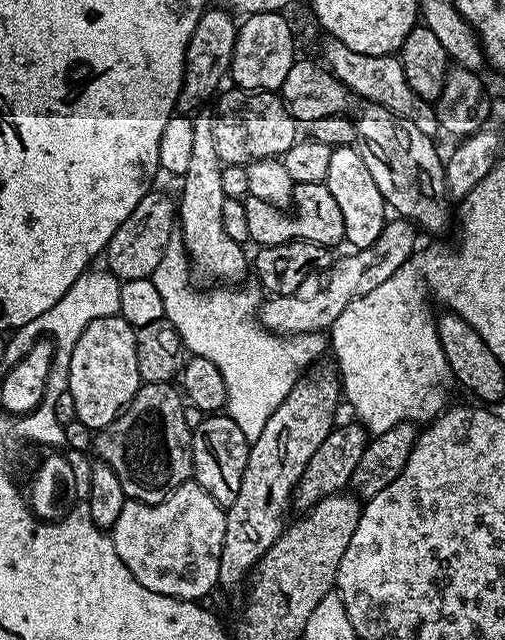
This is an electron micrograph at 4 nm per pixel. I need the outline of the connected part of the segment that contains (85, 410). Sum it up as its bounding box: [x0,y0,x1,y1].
[67,316,141,432]

